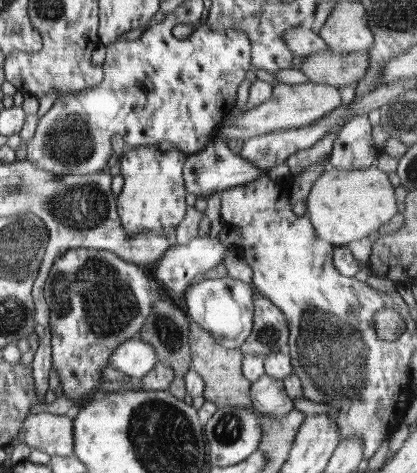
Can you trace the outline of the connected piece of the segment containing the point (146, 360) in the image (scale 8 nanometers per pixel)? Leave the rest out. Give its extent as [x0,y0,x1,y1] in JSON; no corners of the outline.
[108,338,156,379]

